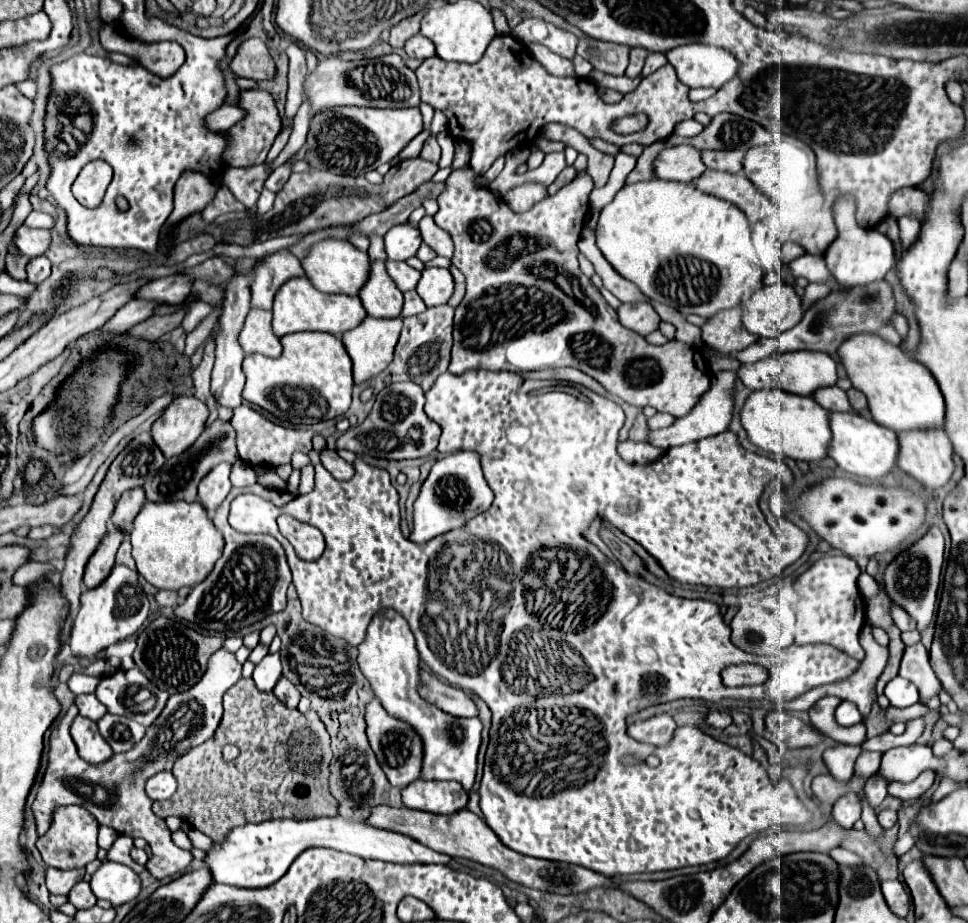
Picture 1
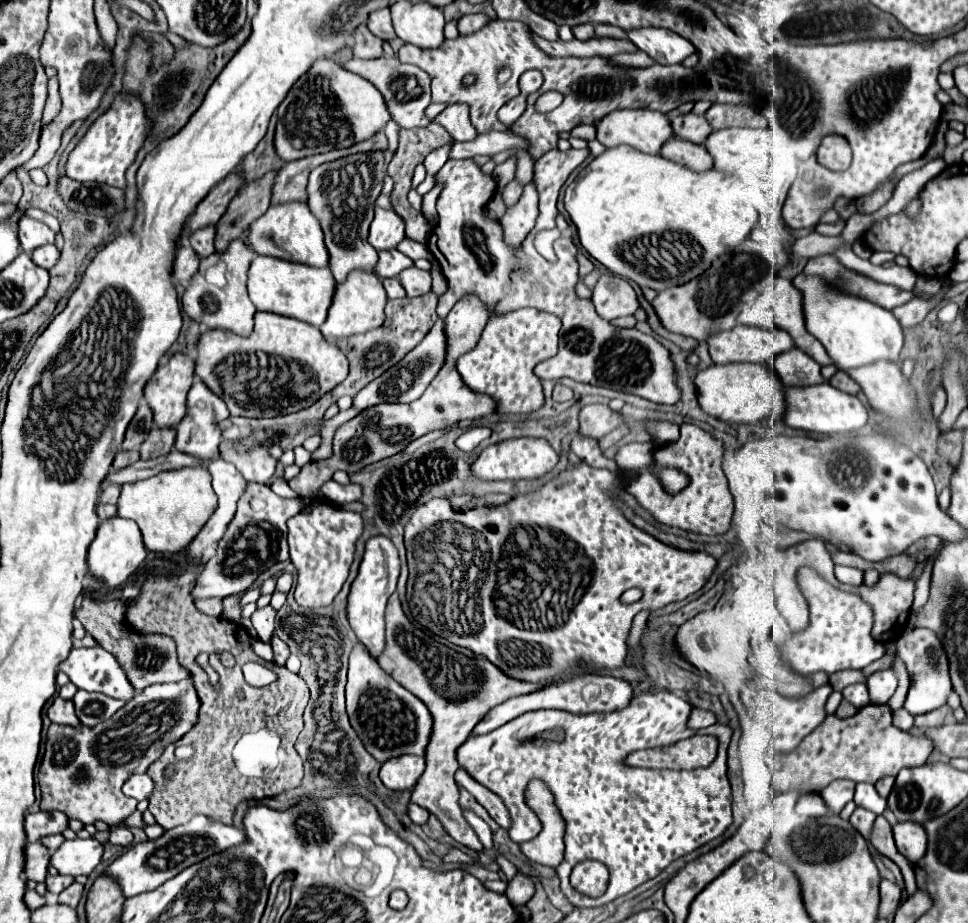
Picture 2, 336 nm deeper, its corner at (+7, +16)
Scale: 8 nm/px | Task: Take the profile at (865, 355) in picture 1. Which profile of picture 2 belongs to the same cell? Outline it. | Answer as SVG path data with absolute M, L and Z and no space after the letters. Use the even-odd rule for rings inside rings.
M798 274L792 284L802 292L808 332L824 344L826 352L840 370L864 366L874 360L898 362L904 336L900 322L890 310L880 308L868 300L860 300L860 296L840 296L840 292L824 288L824 280L816 280L816 276Z

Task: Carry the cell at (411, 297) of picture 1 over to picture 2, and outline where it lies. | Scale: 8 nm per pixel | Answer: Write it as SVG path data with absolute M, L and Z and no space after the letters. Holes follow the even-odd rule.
M384 278L382 284L384 284L386 294L388 294L390 300L394 300L394 298L404 298L404 296L406 296L406 292L404 292L404 288L402 288L402 284L400 284L398 278Z

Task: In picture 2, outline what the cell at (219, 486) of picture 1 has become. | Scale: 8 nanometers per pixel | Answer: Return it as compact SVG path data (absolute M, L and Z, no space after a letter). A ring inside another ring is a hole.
M194 380L194 386L188 392L188 410L186 416L178 424L178 438L176 438L176 448L180 452L198 456L202 460L212 460L212 456L218 452L220 446L220 428L218 422L228 418L228 408L224 400L220 400L214 392L210 392L200 380Z

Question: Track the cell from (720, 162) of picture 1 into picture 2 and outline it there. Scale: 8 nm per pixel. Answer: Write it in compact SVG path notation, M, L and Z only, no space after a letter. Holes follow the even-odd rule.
M692 112L672 116L670 124L672 124L674 136L684 138L684 140L694 142L694 144L702 144L708 138L708 134L712 132L712 126L708 124L708 120L704 116L692 114Z

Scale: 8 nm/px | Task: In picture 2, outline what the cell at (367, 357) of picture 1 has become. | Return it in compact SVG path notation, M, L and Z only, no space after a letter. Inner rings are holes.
M350 272L344 284L336 284L336 292L332 296L332 306L328 308L328 318L320 326L320 332L326 340L336 340L352 334L362 334L384 324L384 306L386 306L386 292L382 280L374 272Z

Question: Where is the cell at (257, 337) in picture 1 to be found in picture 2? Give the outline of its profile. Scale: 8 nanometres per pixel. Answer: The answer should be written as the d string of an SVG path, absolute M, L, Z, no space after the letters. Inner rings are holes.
M240 238L232 240L224 252L214 252L214 256L202 258L200 270L196 272L196 276L192 278L192 284L186 288L186 292L182 296L184 312L192 320L206 324L208 328L222 328L222 330L236 332L240 336L248 336L252 332L254 312L256 312L256 306L250 302L248 292L246 292L246 274L248 274L252 258L254 258L254 252ZM216 262L223 262L226 266L226 283L220 284L220 288L208 284L204 278L206 268L214 266Z

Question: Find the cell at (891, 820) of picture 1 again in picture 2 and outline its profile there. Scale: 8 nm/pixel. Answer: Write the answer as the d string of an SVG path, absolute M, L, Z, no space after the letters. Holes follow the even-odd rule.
M856 808L852 818L850 818L850 824L868 840L870 838L870 832L872 832L872 824L874 824L874 818L876 814L864 810L864 808Z

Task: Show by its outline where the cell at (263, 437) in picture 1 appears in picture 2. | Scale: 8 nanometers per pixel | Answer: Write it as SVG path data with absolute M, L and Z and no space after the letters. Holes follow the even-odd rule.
M224 440L220 444L220 450L224 452L224 460L232 462L248 482L266 482L274 474L276 460L268 456L272 442L264 442L262 446L254 448L252 452L246 452L246 454L236 454L234 446L236 446L236 442Z

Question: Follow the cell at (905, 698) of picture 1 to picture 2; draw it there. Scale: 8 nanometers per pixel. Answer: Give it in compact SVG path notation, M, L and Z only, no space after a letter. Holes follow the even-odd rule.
M892 670L874 672L866 680L866 686L868 686L868 692L870 692L870 702L872 704L886 704L890 700L890 696L894 694L896 684L898 684L898 680L896 680Z

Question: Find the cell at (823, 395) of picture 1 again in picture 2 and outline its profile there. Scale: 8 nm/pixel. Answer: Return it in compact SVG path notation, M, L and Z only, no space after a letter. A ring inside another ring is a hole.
M798 348L782 352L780 356L776 356L776 364L774 360L770 360L768 366L776 366L778 378L784 386L812 386L822 382L820 366Z

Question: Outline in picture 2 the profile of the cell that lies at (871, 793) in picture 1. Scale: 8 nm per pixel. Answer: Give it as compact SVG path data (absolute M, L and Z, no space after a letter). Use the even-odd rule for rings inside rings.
M856 784L856 794L854 794L856 806L868 808L874 814L882 814L886 808L886 800L876 792L872 784Z

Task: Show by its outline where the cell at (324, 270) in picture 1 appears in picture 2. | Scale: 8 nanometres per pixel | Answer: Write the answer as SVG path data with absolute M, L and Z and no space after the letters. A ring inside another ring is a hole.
M304 202L272 204L264 216L254 220L248 228L248 244L256 254L274 256L290 262L300 262L308 266L328 266L328 252L324 246L324 234L320 222L312 216Z

